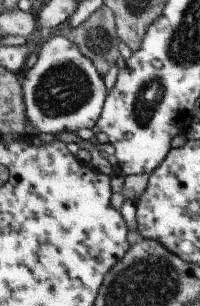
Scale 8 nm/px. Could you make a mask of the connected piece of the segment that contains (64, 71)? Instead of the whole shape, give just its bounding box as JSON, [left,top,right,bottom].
[19,37,107,134]

